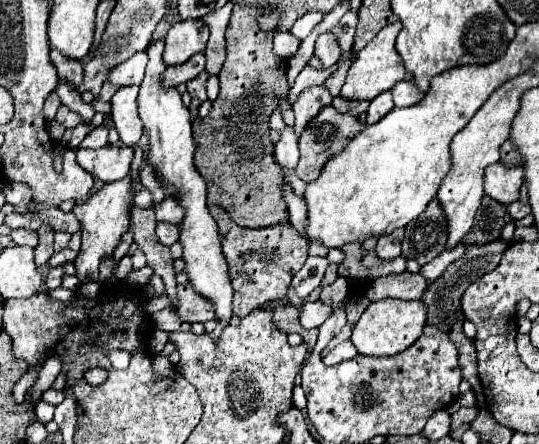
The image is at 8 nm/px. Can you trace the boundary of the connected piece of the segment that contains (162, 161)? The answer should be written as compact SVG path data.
M162 39L152 41L148 45L146 75L138 93L138 113L140 119L144 121L144 129L150 135L148 163L162 179L166 179L168 185L178 187L174 197L186 209L184 223L180 225L180 243L184 245L184 261L186 261L184 271L188 273L194 289L214 303L218 321L228 323L232 317L232 295L234 295L228 275L228 263L222 255L218 227L214 225L214 219L206 209L206 183L198 175L198 171L194 171L194 141L192 141L190 113L182 105L180 93L174 87L164 87L162 83L162 73L166 71L166 63L162 61L162 49L164 49Z

